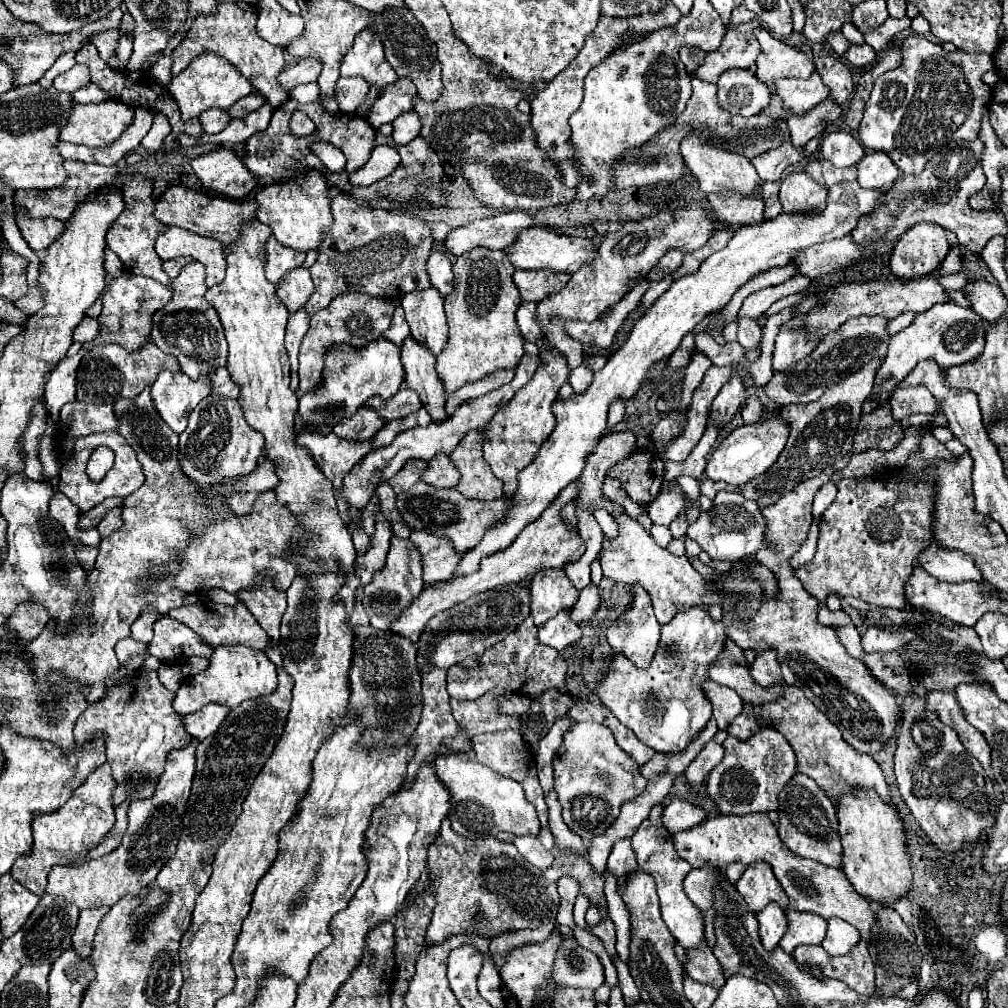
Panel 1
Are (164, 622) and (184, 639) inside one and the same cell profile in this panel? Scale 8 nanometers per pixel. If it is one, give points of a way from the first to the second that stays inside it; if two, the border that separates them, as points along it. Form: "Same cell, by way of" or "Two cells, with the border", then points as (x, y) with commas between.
Same cell, by way of (175, 638)

